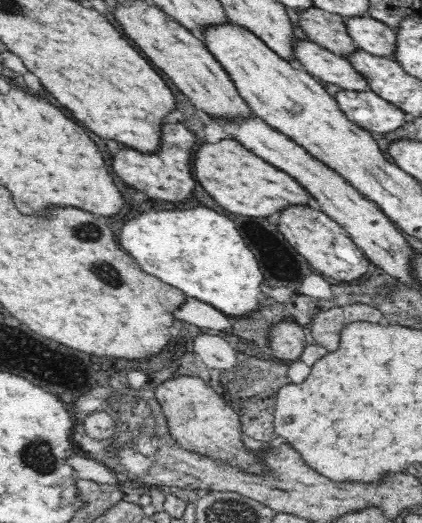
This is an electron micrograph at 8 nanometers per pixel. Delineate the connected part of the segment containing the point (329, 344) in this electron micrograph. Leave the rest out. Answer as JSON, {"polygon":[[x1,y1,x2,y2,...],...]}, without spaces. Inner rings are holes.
{"polygon":[[352,303,317,312,317,315,314,315,310,321,311,335,317,345,332,352,339,347,340,331,344,325,356,321,366,321,384,326,390,324,378,309,363,303]]}

